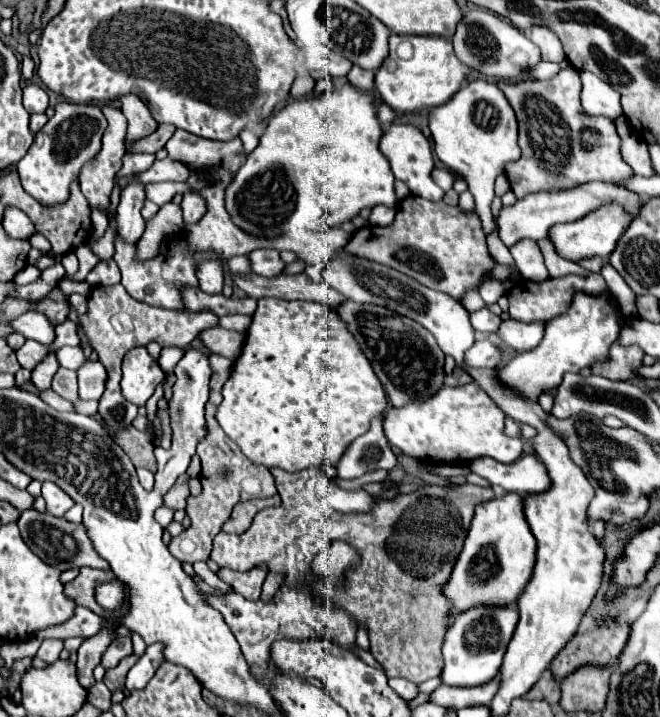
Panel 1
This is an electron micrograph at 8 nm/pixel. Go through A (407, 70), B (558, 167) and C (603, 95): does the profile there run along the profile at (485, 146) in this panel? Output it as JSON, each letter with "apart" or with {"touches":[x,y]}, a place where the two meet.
{"A":{"touches":[449,99]},"B":{"touches":[516,121]},"C":"apart"}

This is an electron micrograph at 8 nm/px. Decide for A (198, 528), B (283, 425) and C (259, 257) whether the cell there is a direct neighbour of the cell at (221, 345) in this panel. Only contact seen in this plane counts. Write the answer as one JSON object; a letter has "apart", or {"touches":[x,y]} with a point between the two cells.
{"A":{"touches":[223,356]},"B":{"touches":[242,348]},"C":"apart"}

